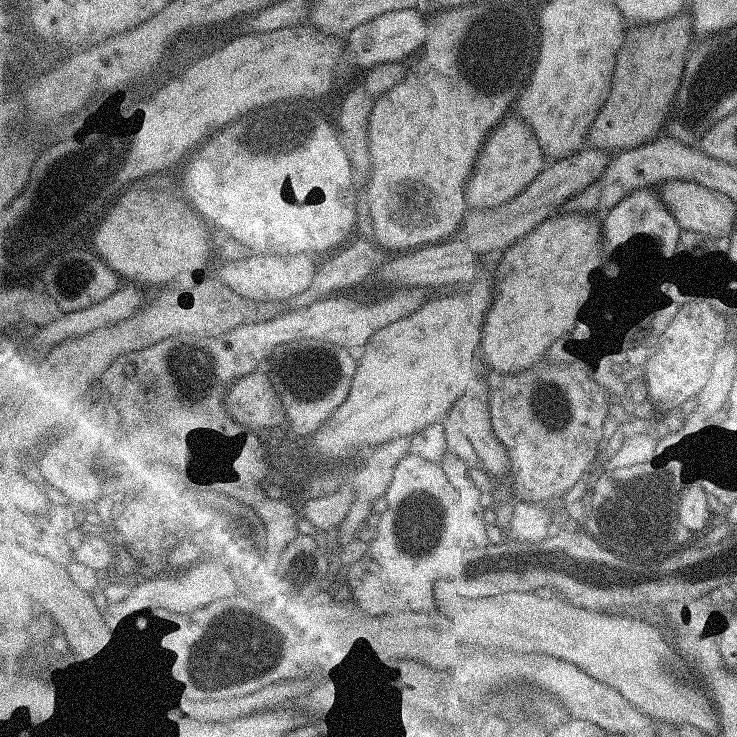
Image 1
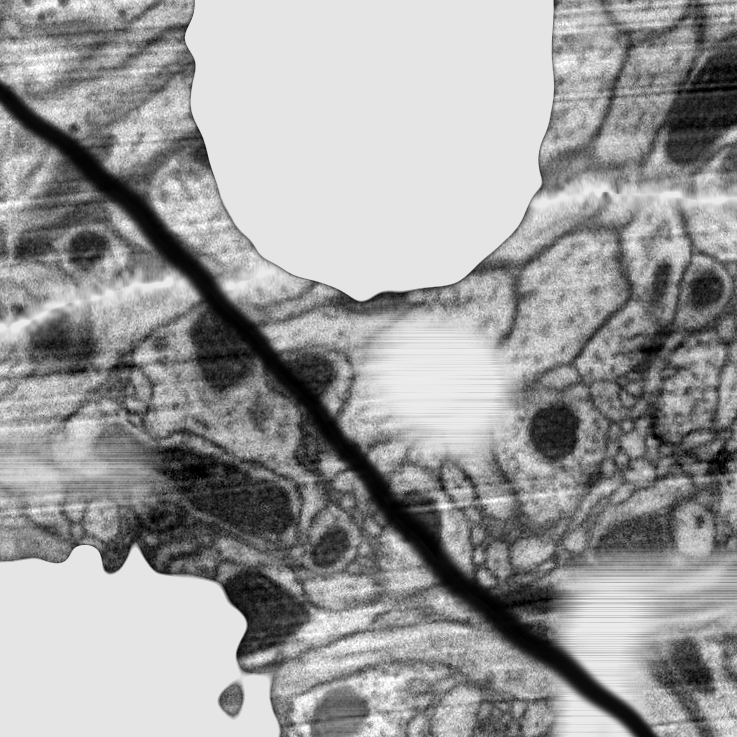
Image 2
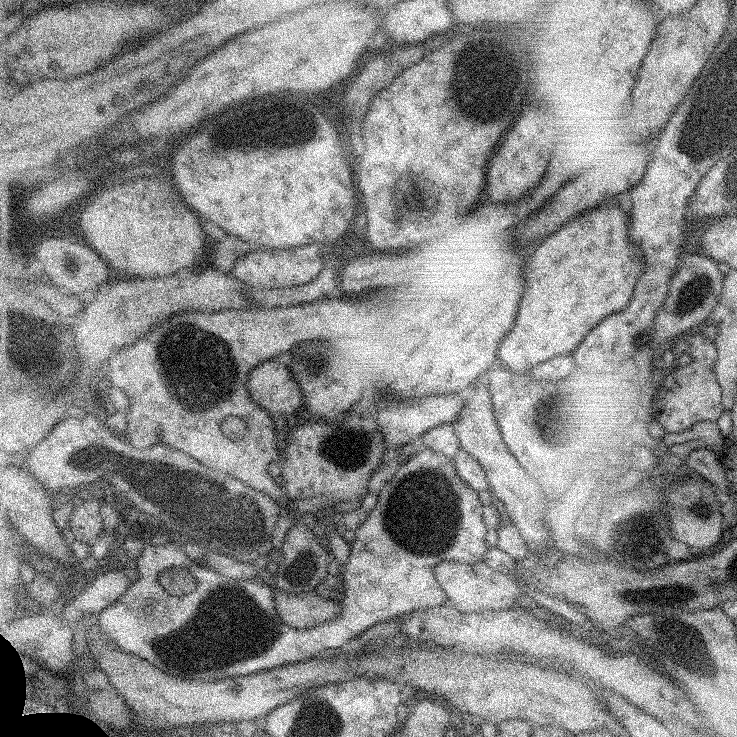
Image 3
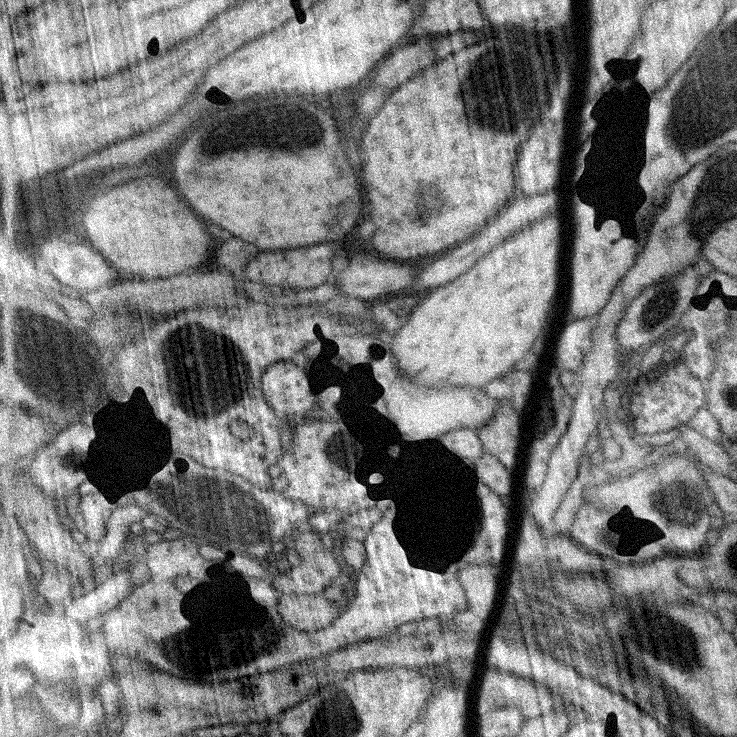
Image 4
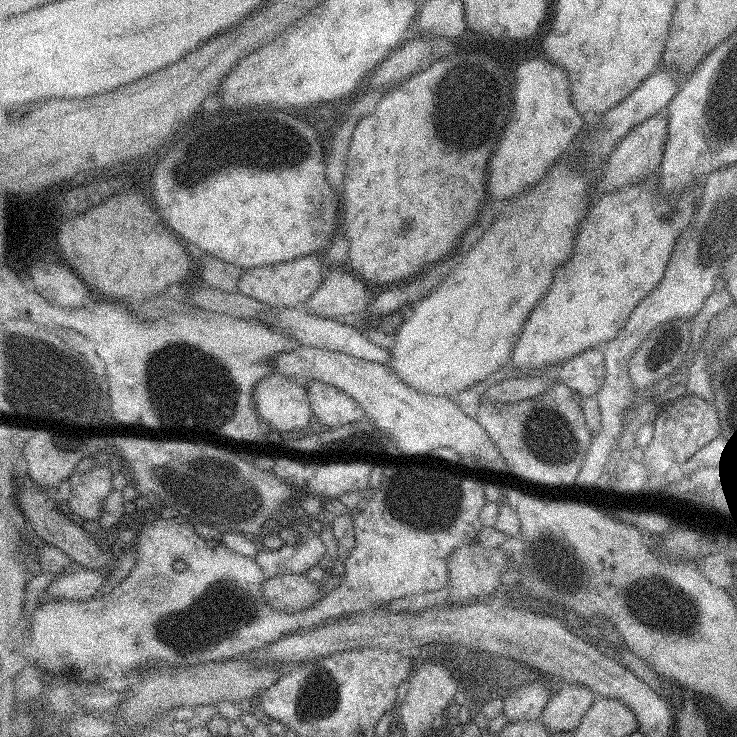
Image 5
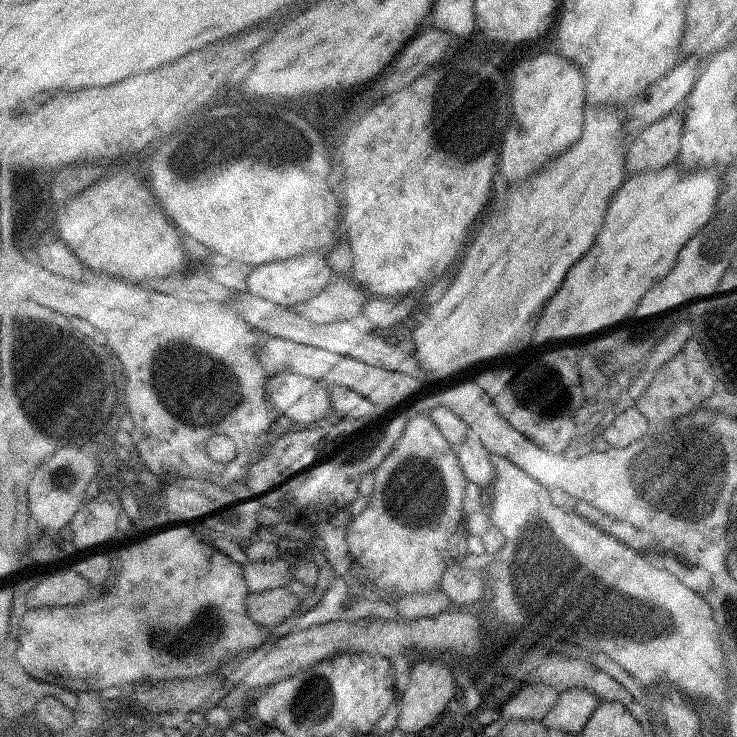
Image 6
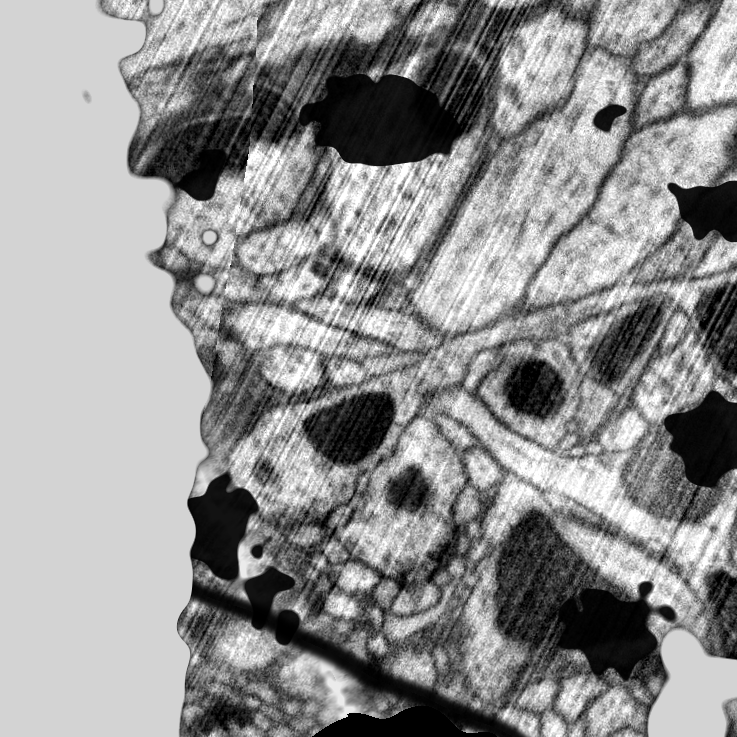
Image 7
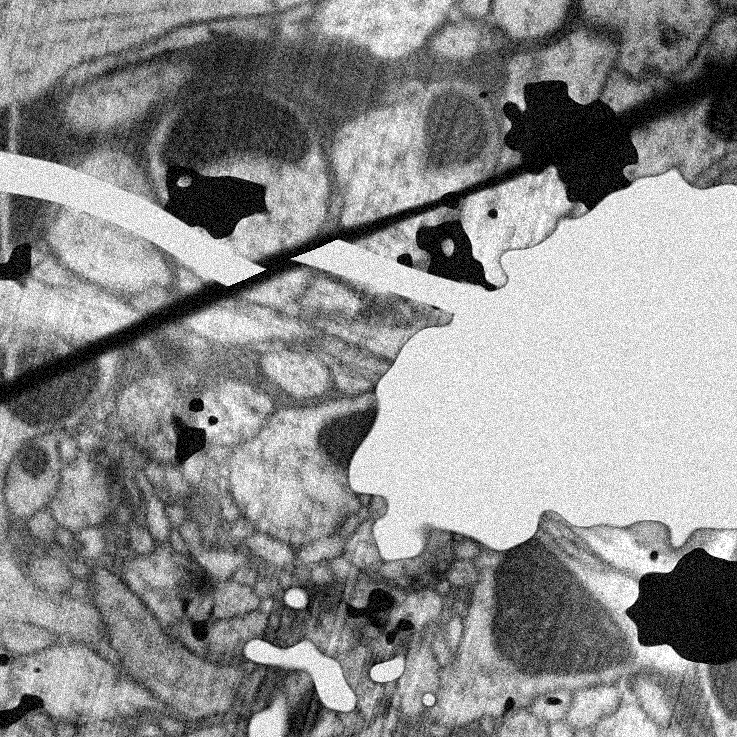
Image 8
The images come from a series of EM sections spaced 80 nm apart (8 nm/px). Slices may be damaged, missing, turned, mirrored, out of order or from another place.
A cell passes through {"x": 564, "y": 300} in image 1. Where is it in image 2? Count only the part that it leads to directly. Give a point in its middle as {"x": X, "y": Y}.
{"x": 566, "y": 295}

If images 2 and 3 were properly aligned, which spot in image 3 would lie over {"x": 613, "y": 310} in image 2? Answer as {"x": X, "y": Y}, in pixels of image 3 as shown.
{"x": 611, "y": 305}

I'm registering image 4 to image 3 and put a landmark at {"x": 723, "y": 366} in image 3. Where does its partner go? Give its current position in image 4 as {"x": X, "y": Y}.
{"x": 703, "y": 364}

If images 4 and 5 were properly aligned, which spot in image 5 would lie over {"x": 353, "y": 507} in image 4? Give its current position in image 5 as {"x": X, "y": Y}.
{"x": 345, "y": 485}

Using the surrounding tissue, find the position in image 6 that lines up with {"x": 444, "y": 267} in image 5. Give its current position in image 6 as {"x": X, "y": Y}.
{"x": 454, "y": 268}

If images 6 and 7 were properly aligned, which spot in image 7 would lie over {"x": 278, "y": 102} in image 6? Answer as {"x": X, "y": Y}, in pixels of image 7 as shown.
{"x": 272, "y": 74}

